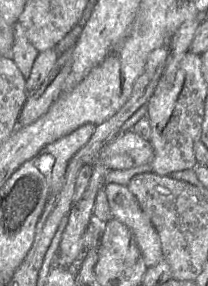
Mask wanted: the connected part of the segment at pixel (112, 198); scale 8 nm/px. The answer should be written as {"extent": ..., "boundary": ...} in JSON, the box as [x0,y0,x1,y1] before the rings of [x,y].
{"extent":[104,183,165,268],"boundary":[[[106,183],[104,191],[112,217],[130,229],[143,254],[146,266],[149,268],[165,260],[160,237],[128,186]]]}

